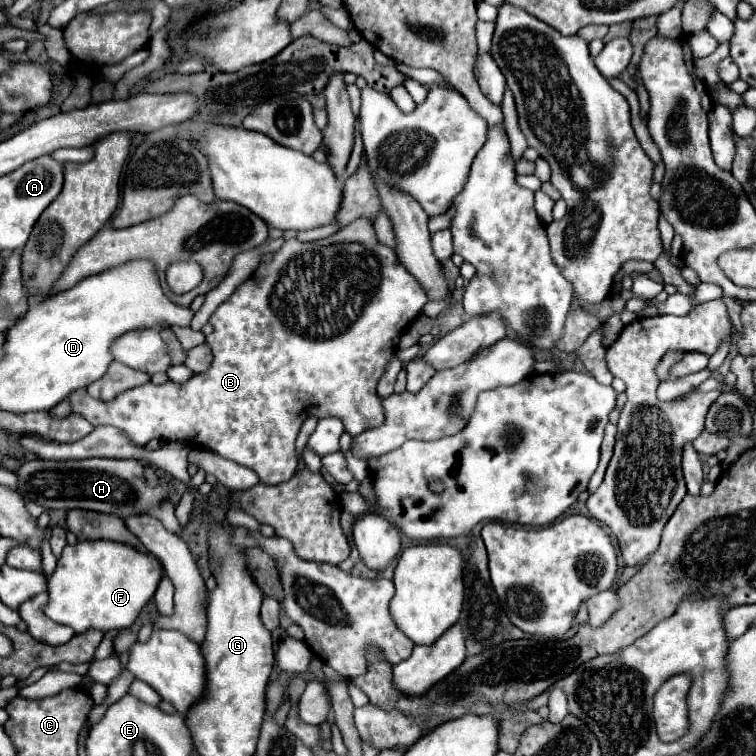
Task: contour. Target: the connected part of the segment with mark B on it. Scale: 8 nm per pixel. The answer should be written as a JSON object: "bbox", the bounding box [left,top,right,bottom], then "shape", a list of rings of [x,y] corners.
{"bbox":[68,219,428,485],"shape":[[[356,219],[348,227],[336,231],[334,235],[330,235],[326,239],[314,241],[314,243],[300,243],[296,239],[288,239],[282,245],[282,249],[276,251],[272,263],[258,265],[258,269],[252,273],[252,277],[246,279],[240,287],[236,287],[236,291],[228,297],[228,301],[218,305],[218,309],[210,315],[210,323],[214,325],[214,331],[206,337],[206,343],[212,347],[212,353],[214,353],[214,361],[208,367],[208,371],[192,373],[192,377],[186,383],[174,383],[170,379],[166,383],[162,383],[162,385],[146,383],[146,385],[128,389],[128,391],[116,395],[110,401],[94,399],[94,397],[88,395],[86,389],[78,389],[72,395],[68,395],[68,403],[72,407],[72,413],[82,415],[94,427],[98,427],[98,425],[112,425],[116,429],[122,429],[128,435],[128,439],[134,445],[138,445],[138,447],[144,447],[152,439],[184,441],[184,443],[190,443],[192,447],[194,447],[194,443],[198,447],[206,445],[210,451],[218,453],[220,457],[236,461],[236,463],[252,469],[260,477],[260,483],[264,483],[264,485],[278,485],[278,483],[288,481],[296,473],[298,459],[296,459],[294,441],[296,441],[296,435],[298,435],[298,431],[300,431],[300,427],[302,427],[302,423],[304,423],[304,419],[308,415],[316,415],[318,419],[324,417],[324,415],[336,415],[336,417],[340,417],[344,421],[344,427],[346,427],[346,431],[352,437],[364,433],[366,429],[380,427],[384,423],[384,409],[382,409],[380,397],[376,395],[376,383],[380,381],[380,377],[384,375],[392,355],[396,353],[396,345],[392,345],[392,339],[406,331],[406,325],[420,315],[420,309],[424,307],[426,301],[428,301],[428,297],[426,297],[424,289],[406,271],[406,267],[398,261],[396,253],[390,247],[378,243],[376,233],[372,229],[372,223],[368,219]]]}

